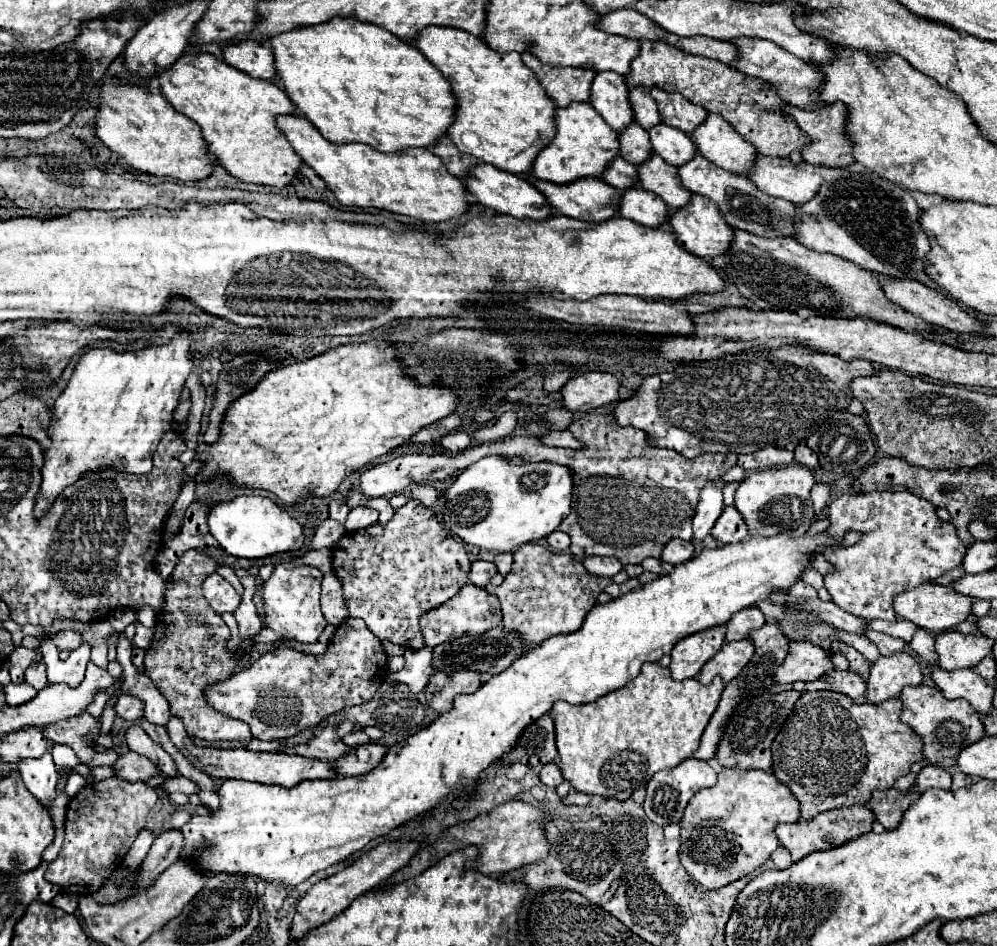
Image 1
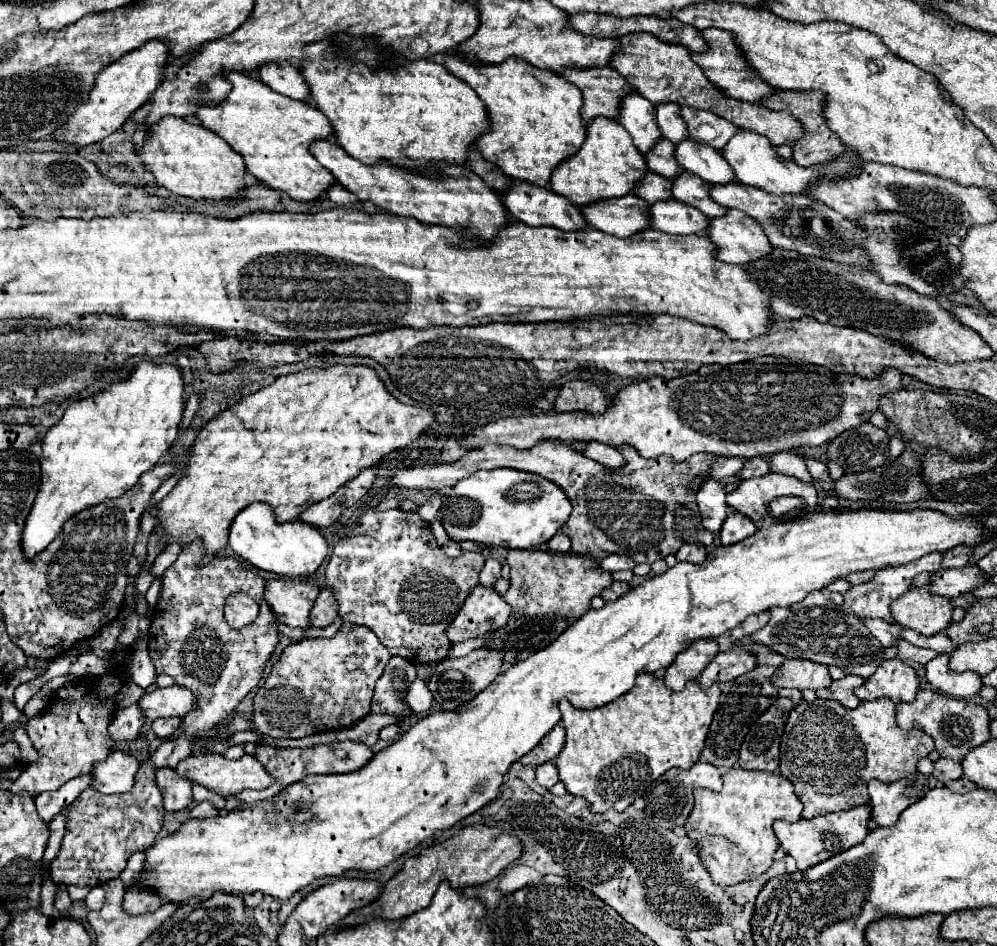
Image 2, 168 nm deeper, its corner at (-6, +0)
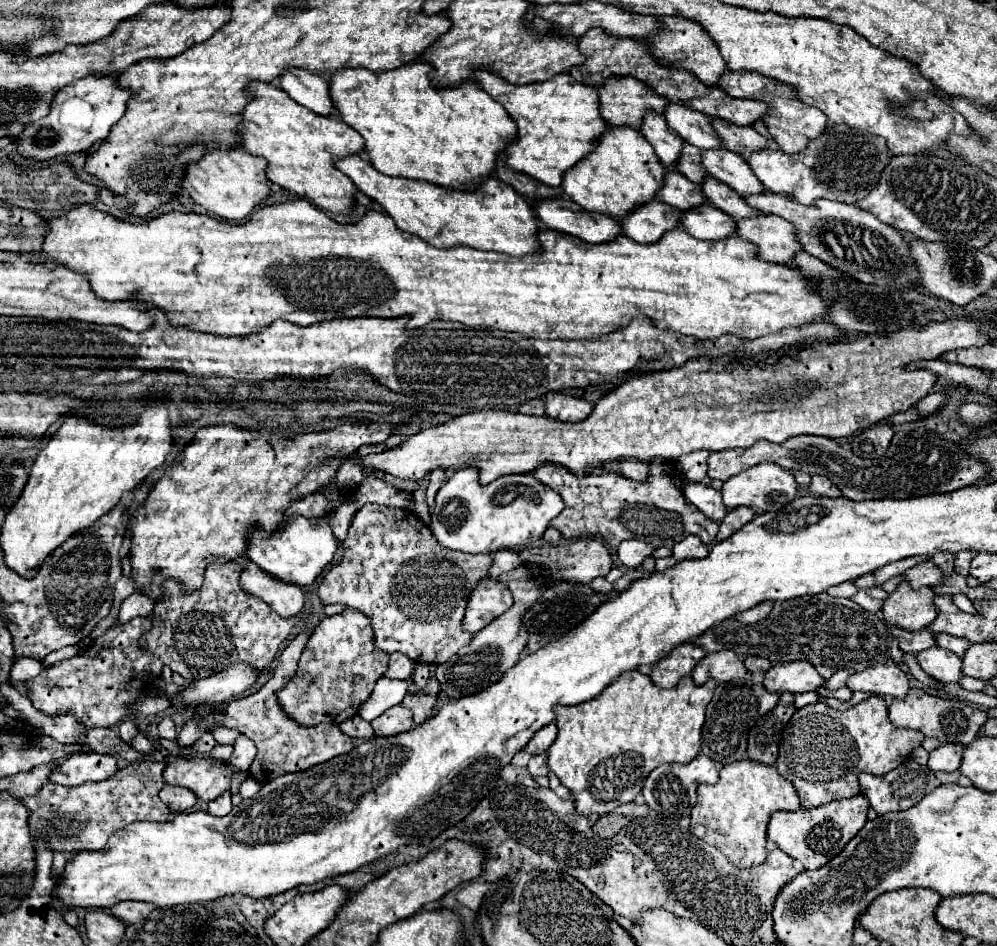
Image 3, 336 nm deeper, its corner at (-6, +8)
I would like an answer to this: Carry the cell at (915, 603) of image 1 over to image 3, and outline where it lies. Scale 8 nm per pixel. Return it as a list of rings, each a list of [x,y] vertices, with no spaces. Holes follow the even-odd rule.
[[[902,581],[898,589],[888,595],[882,607],[884,621],[908,631],[926,629],[928,623],[932,623],[938,615],[934,597],[936,593],[932,587],[922,587],[916,591],[906,581]]]

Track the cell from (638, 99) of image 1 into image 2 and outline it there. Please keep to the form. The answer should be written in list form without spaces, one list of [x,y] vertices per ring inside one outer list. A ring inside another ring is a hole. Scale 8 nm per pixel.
[[[664,103],[656,107],[656,119],[660,125],[660,131],[666,139],[672,143],[678,143],[680,139],[688,139],[688,127],[680,115],[680,105],[676,103]]]

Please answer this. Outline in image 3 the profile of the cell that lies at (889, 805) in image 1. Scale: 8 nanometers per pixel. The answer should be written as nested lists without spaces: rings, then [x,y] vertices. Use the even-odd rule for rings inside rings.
[[[912,759],[904,761],[900,767],[892,769],[890,773],[882,775],[882,777],[870,775],[870,773],[860,773],[858,779],[860,779],[862,793],[868,797],[870,807],[872,807],[878,815],[892,813],[892,811],[906,811],[906,809],[910,809],[912,805],[916,805],[926,793],[930,793],[930,791],[938,785],[938,779],[936,779],[934,771],[932,771],[928,765],[918,765],[918,763],[912,761]]]

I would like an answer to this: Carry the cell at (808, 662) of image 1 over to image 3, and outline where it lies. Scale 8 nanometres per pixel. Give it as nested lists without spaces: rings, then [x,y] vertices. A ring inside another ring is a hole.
[[[788,661],[776,663],[764,673],[764,687],[768,691],[790,691],[804,693],[816,691],[824,683],[824,677],[818,675],[812,663],[808,661]]]

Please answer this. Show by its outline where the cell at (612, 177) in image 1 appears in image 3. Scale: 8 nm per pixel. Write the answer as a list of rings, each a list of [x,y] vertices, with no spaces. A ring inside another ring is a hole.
[[[668,171],[664,175],[664,183],[658,189],[656,199],[680,211],[684,211],[684,207],[696,207],[696,203],[706,203],[704,195],[700,195],[700,185],[684,179],[678,171]]]

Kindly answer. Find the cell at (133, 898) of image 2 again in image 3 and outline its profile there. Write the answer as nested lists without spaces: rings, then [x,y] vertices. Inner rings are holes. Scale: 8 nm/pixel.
[[[120,901],[112,907],[112,915],[118,915],[120,921],[124,921],[126,925],[130,923],[138,923],[142,919],[146,919],[146,915],[150,915],[156,907],[152,903],[142,903],[142,901]]]

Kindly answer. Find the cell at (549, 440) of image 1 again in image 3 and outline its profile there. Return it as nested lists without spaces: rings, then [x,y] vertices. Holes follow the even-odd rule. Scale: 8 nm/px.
[[[622,459],[618,463],[620,471],[624,477],[634,479],[634,481],[644,481],[648,477],[648,463],[640,459]]]

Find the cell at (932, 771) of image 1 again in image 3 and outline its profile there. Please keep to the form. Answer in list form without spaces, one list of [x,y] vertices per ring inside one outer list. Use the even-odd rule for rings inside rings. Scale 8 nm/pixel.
[[[940,745],[930,753],[928,767],[932,771],[956,771],[962,763],[962,751],[964,747],[960,745]]]

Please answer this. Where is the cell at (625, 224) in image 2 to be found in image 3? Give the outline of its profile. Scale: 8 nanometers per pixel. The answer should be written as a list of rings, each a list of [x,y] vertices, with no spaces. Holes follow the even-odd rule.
[[[648,201],[636,207],[632,213],[624,215],[620,221],[622,233],[636,243],[656,243],[664,231],[680,225],[680,211],[662,201]]]

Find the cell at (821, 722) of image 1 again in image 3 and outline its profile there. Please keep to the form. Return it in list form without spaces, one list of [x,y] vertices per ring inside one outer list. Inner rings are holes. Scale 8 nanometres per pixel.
[[[872,695],[846,711],[834,711],[816,701],[796,709],[792,715],[780,739],[776,769],[796,787],[802,807],[812,809],[842,797],[858,795],[858,773],[866,771],[872,775],[884,775],[900,767],[922,741],[924,733],[898,729],[890,723],[888,705],[880,695]]]

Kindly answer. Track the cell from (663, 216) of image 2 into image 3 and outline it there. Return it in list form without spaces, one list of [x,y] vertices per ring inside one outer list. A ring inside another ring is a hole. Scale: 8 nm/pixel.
[[[710,203],[684,211],[682,219],[680,219],[680,225],[690,235],[694,235],[698,239],[708,239],[708,241],[722,239],[724,235],[732,235],[734,233],[732,223],[736,223],[736,221],[730,215],[712,207]]]

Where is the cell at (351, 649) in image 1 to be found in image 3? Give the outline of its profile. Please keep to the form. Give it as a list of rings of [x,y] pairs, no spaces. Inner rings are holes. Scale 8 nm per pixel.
[[[344,609],[340,615],[334,617],[326,617],[312,633],[312,637],[308,639],[296,675],[280,689],[276,691],[278,703],[282,705],[284,713],[290,715],[292,721],[296,721],[298,725],[304,727],[314,727],[318,723],[344,723],[346,719],[358,715],[360,705],[370,697],[372,687],[376,685],[376,681],[384,675],[388,667],[388,653],[380,651],[374,643],[374,633],[372,633],[372,625],[370,619],[354,609]]]

